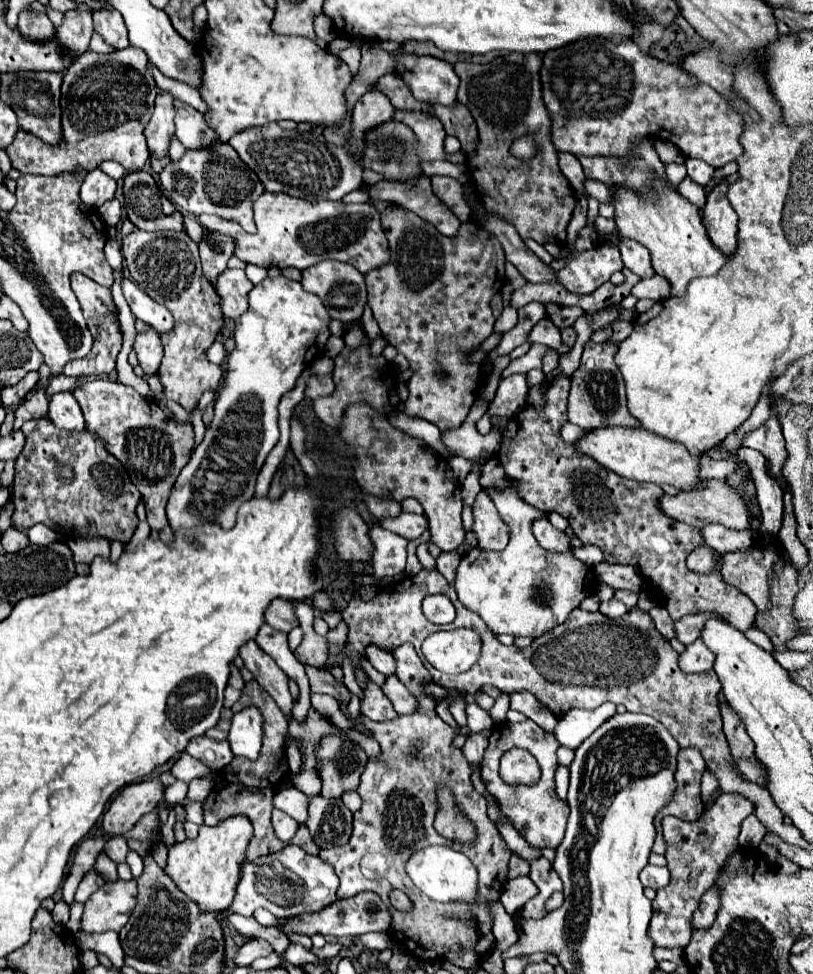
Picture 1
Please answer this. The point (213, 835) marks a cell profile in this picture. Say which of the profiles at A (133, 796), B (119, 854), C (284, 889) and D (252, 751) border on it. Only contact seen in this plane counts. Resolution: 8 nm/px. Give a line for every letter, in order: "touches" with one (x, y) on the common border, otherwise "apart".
A: apart
B: apart
C: touches (237, 885)
D: apart

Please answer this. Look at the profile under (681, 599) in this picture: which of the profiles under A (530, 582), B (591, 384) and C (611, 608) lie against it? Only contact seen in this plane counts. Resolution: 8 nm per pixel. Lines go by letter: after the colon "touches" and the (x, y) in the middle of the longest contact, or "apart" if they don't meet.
A: touches (518, 491)
B: touches (567, 400)
C: apart

